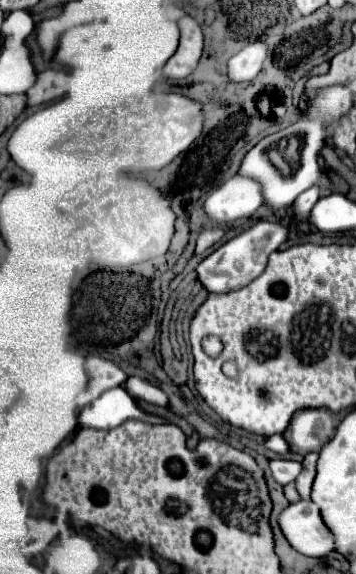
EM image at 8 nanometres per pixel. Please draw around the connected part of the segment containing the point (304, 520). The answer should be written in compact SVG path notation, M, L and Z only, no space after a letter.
M313 501L289 505L281 513L279 525L287 541L303 555L327 557L335 551L335 537L323 523L321 511Z

